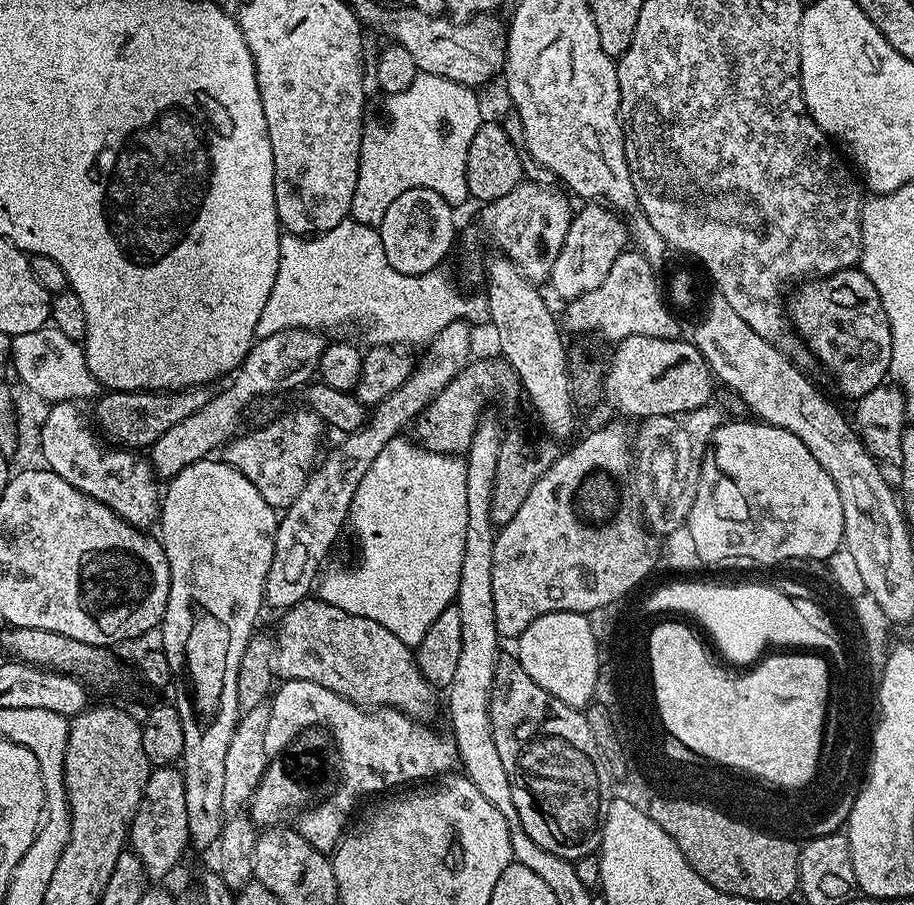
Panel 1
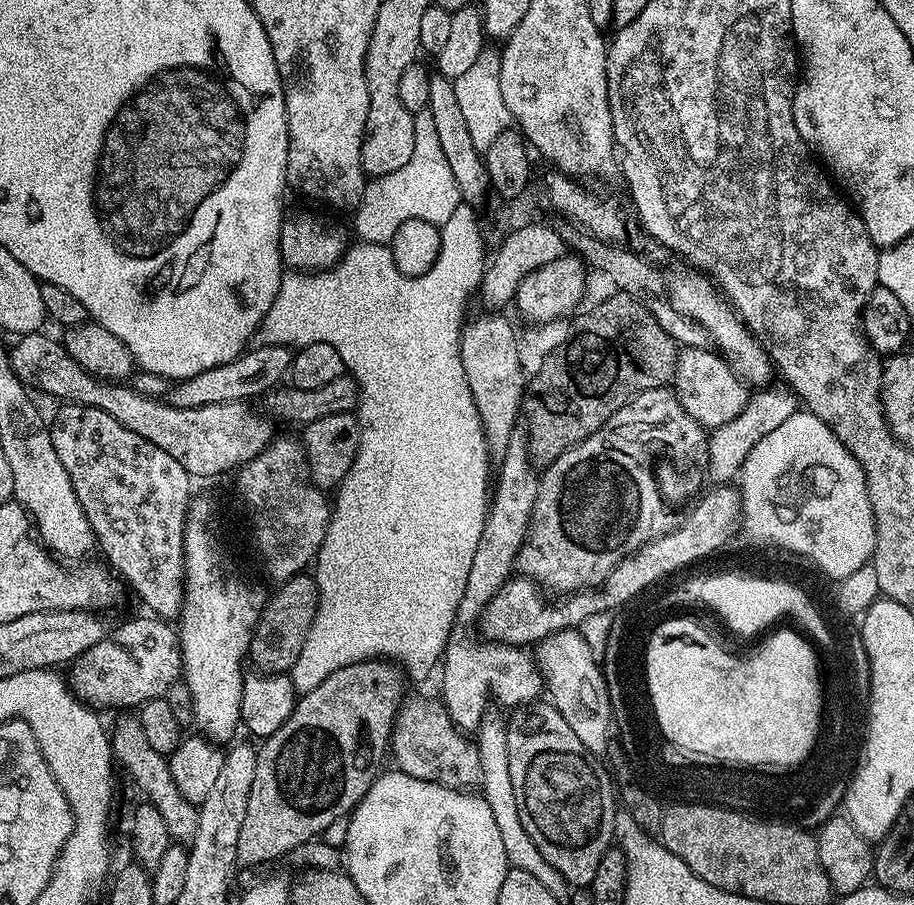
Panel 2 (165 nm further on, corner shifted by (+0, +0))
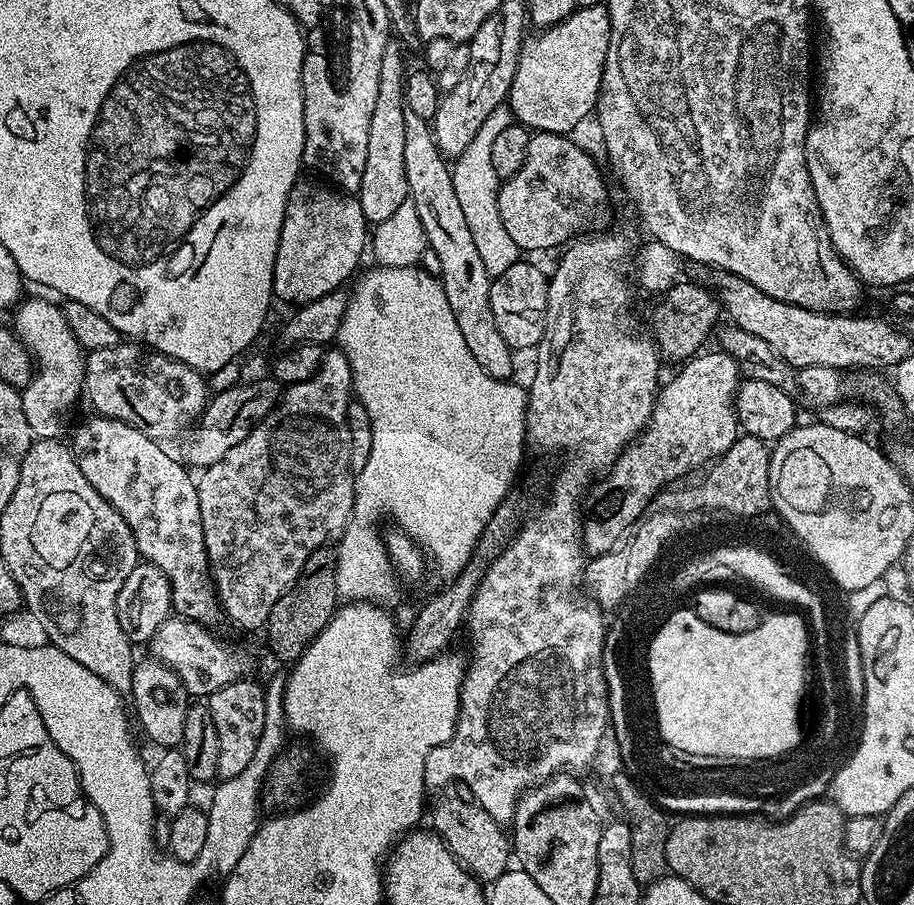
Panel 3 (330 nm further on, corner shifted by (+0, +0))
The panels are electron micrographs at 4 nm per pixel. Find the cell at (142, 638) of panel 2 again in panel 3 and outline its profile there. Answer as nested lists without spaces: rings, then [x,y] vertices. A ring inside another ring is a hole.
[[[173,614],[152,635],[150,641],[151,655],[174,669],[192,698],[213,696],[222,690],[222,686],[230,686],[249,673],[247,654],[239,652],[230,641],[215,636],[212,631],[211,627]]]

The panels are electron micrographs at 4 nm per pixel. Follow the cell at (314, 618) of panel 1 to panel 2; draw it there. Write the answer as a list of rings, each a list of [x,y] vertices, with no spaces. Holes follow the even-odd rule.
[[[409,695],[400,705],[396,723],[392,725],[390,756],[396,759],[395,767],[414,778],[441,784],[447,788],[472,790],[480,783],[478,750],[471,739],[456,727],[450,714],[439,699]]]

